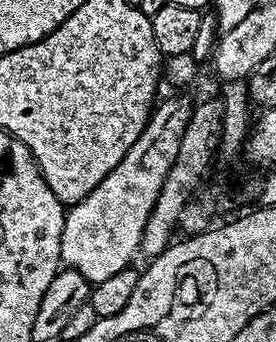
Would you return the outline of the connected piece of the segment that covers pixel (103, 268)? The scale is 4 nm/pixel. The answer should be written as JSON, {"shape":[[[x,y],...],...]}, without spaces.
{"shape":[[[170,97],[155,104],[140,139],[128,147],[128,155],[112,167],[112,171],[88,196],[66,209],[66,222],[60,239],[60,261],[75,269],[84,279],[97,283],[116,275],[131,264],[134,251],[139,250],[144,223],[156,207],[160,187],[168,179],[168,171],[180,151],[184,127],[188,127],[192,101],[186,97]]]}

